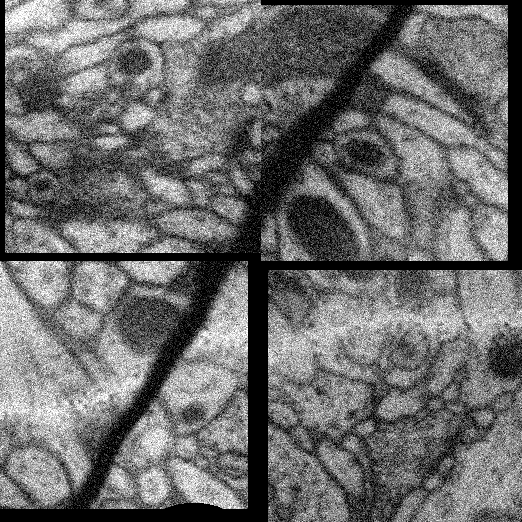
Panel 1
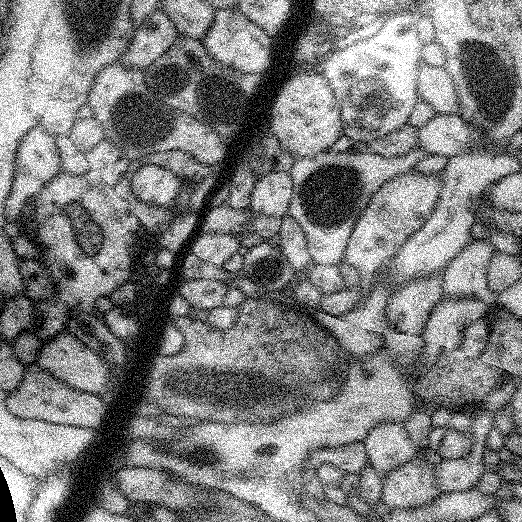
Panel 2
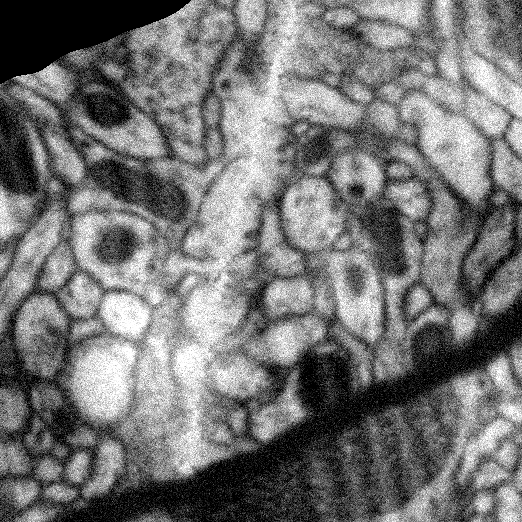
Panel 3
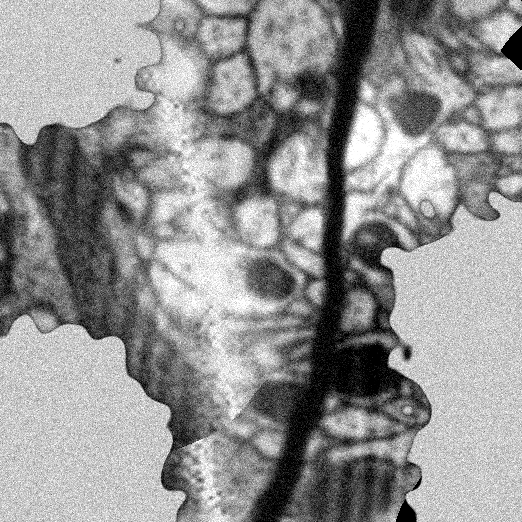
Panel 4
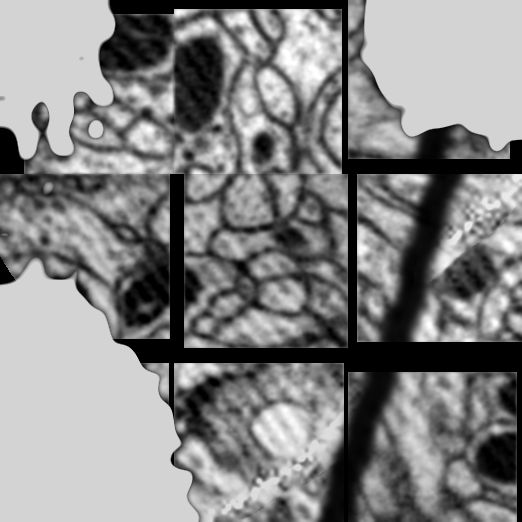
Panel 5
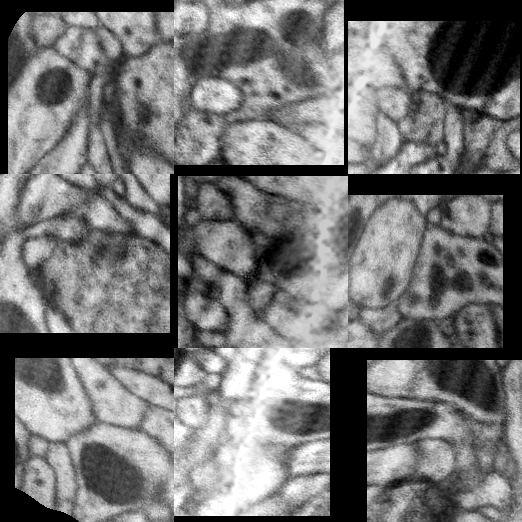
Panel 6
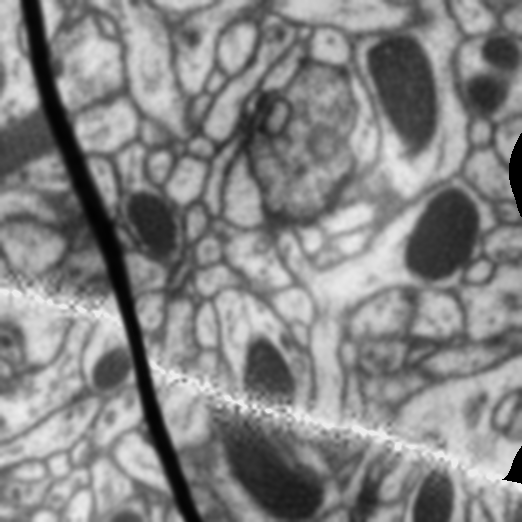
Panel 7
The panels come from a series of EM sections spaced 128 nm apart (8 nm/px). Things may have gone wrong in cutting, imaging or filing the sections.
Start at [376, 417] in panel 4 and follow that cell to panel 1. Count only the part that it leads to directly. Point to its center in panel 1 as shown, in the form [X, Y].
[491, 186]

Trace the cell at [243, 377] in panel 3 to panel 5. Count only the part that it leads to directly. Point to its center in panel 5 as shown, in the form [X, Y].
[281, 295]

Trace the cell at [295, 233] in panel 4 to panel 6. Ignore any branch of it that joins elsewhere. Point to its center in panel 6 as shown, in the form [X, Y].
[341, 285]

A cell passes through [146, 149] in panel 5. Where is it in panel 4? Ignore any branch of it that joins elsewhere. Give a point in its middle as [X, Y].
[224, 38]

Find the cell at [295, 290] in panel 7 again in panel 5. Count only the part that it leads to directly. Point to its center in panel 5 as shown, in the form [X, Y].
[313, 48]

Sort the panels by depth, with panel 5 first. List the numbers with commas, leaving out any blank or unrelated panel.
5, 7, 6, 2, 1, 3, 4

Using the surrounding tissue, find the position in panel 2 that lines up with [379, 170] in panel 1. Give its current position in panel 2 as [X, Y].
[396, 247]

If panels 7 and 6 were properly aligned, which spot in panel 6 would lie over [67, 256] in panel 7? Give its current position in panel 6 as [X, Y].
[361, 168]

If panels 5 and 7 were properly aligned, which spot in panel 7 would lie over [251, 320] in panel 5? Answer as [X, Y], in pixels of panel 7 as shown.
[216, 130]

